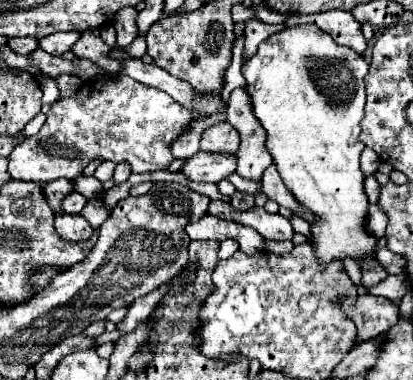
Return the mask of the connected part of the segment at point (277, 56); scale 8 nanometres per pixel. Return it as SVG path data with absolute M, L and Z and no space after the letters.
M298 25L298 27L286 27L284 31L280 33L274 33L272 37L268 37L266 41L262 41L258 45L258 51L252 59L248 59L244 65L242 65L242 75L246 79L246 91L250 95L250 101L252 101L252 111L254 111L254 117L260 121L260 125L266 129L266 149L268 153L272 155L274 159L274 165L278 167L278 173L284 181L284 185L290 189L290 193L294 195L294 199L310 209L316 217L314 223L310 223L310 243L312 243L312 249L316 253L316 259L320 263L328 263L328 261L344 261L344 259L356 259L356 263L364 261L366 257L376 257L376 237L372 233L368 233L368 229L364 229L364 221L368 217L368 197L364 193L364 173L360 169L360 153L364 151L364 143L360 143L360 121L364 117L364 103L366 103L366 91L364 91L364 75L368 73L368 63L352 49L348 47L340 47L334 43L334 39L324 33L322 29L316 29L316 27L308 27L308 25Z

